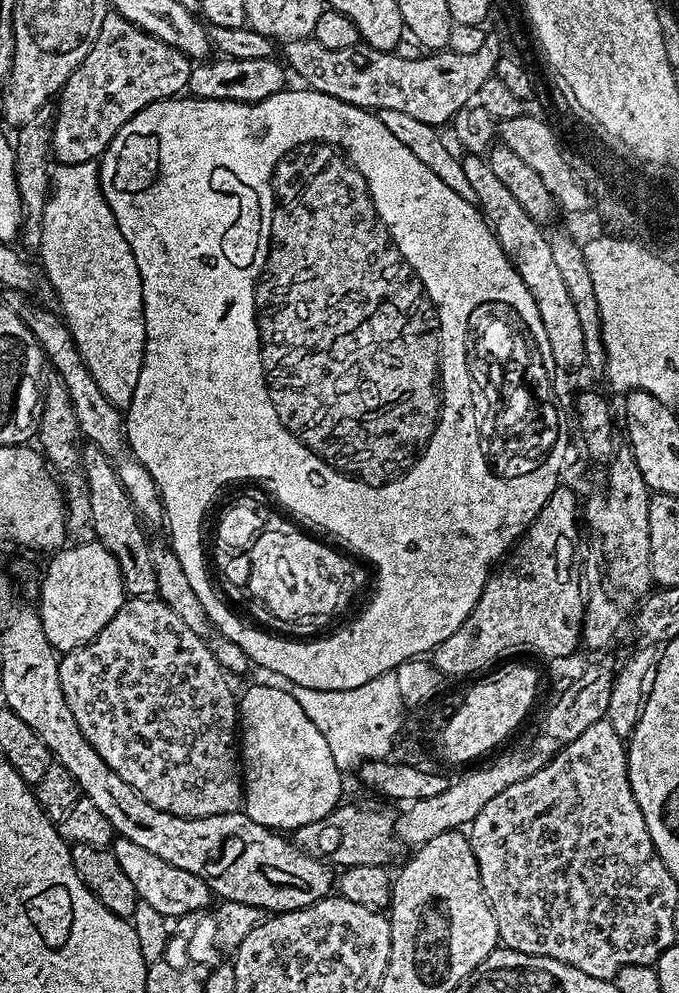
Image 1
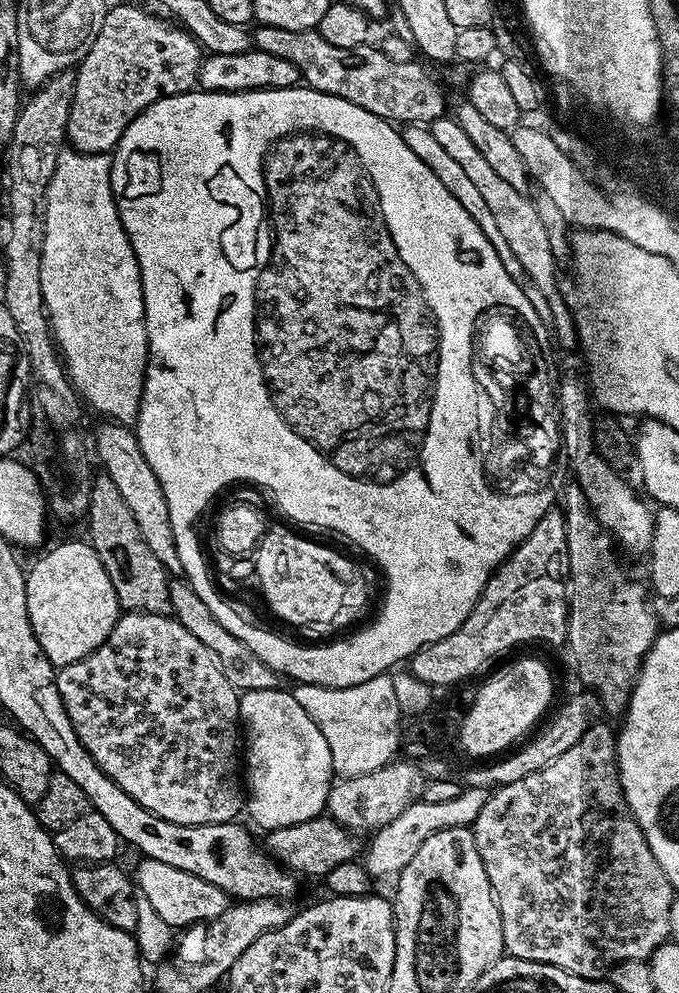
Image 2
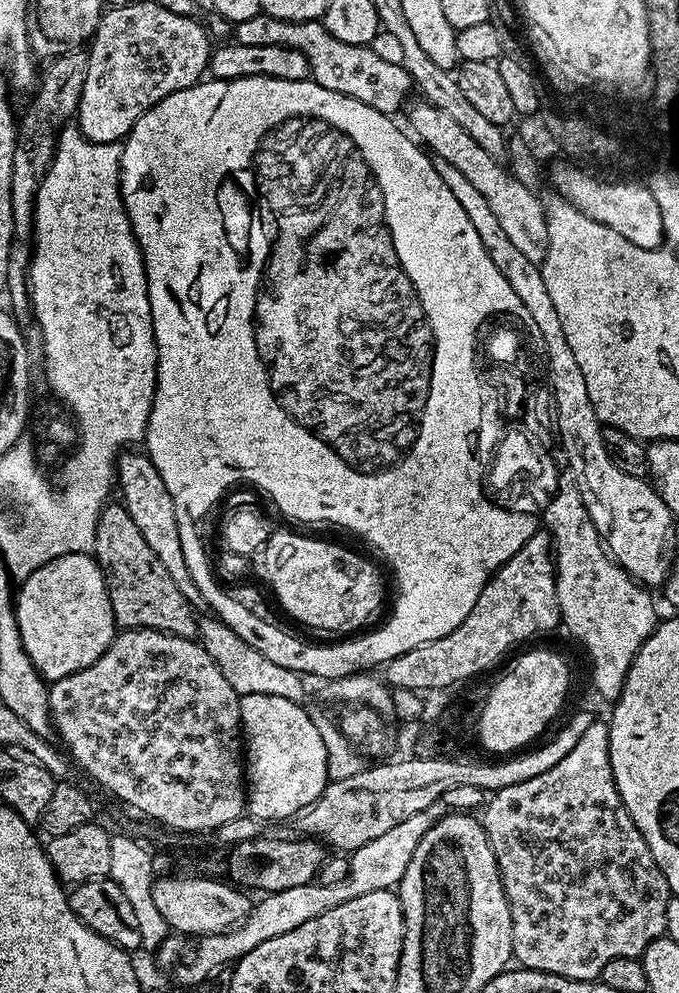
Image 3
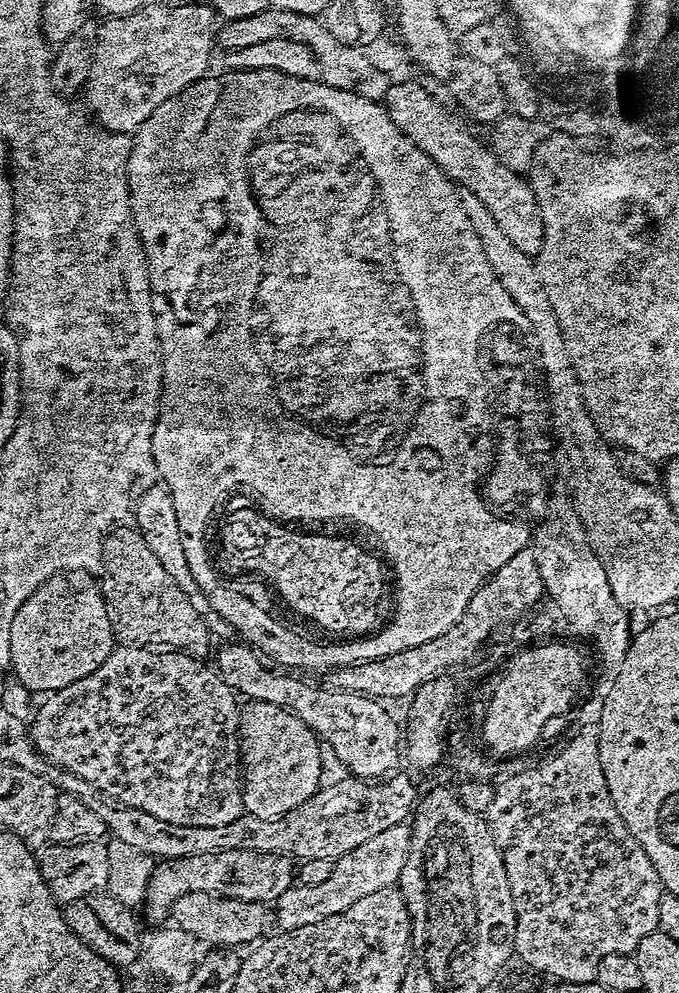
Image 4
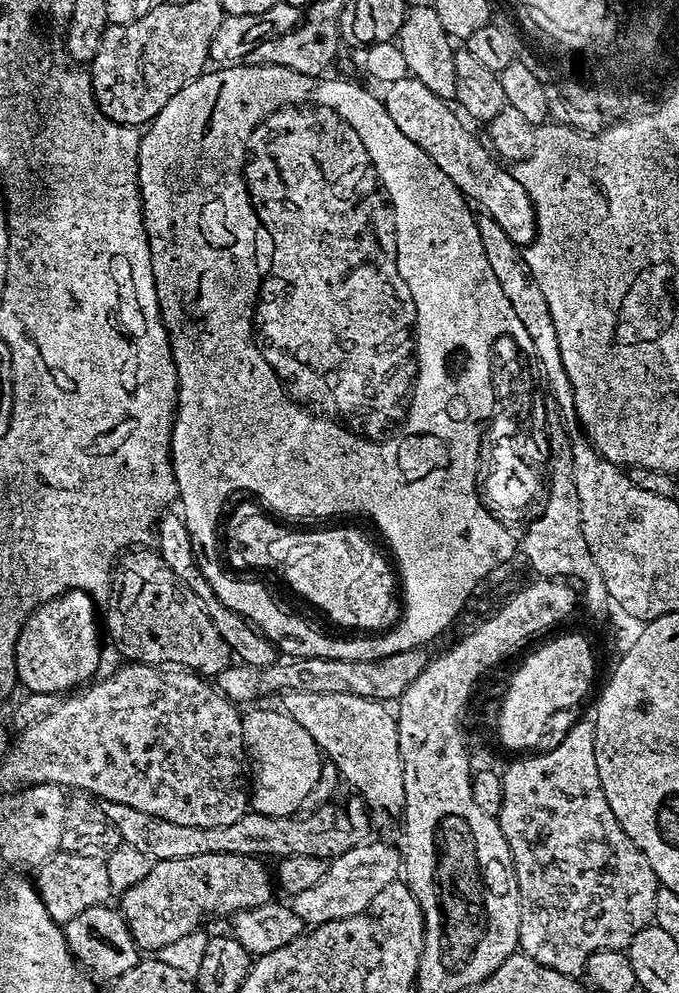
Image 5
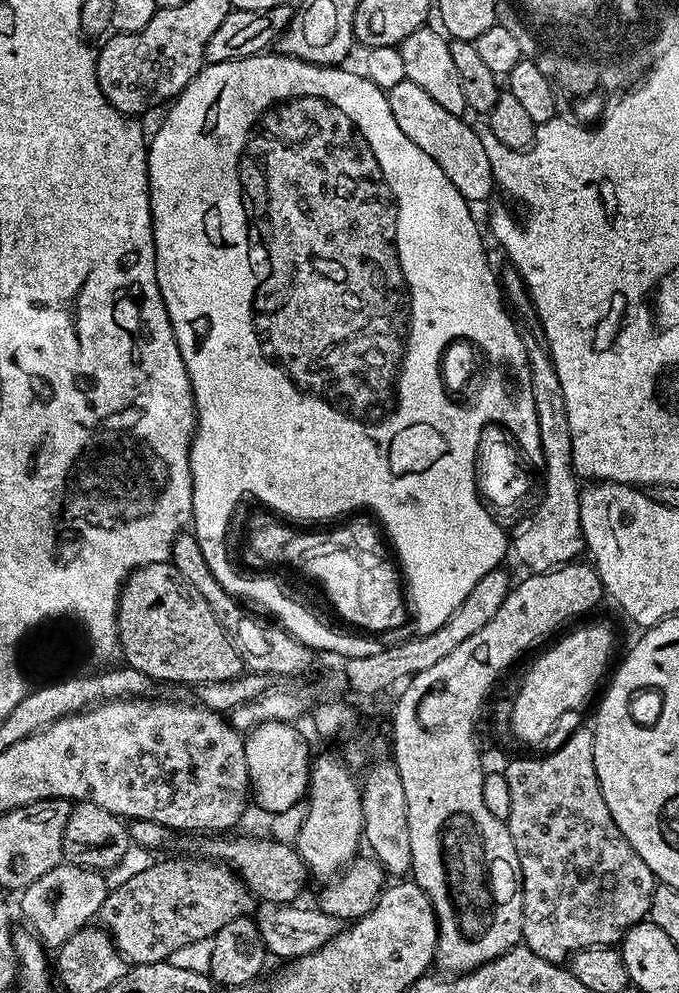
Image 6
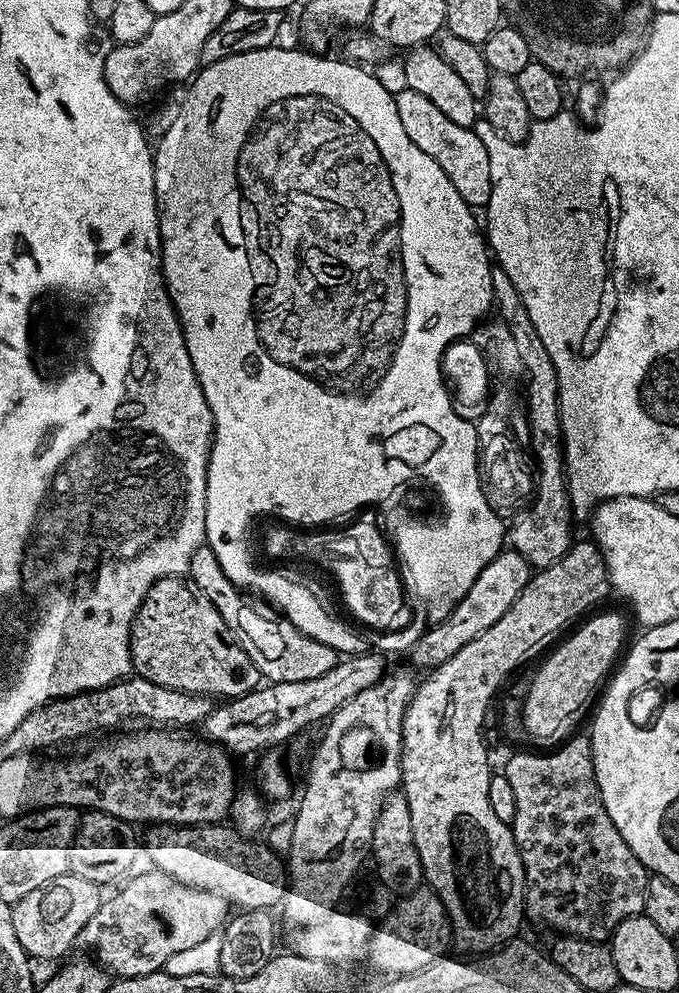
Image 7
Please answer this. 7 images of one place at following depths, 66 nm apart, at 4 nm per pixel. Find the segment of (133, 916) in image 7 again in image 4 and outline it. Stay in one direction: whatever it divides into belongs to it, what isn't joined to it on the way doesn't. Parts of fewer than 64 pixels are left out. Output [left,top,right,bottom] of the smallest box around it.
[143,850,294,920]

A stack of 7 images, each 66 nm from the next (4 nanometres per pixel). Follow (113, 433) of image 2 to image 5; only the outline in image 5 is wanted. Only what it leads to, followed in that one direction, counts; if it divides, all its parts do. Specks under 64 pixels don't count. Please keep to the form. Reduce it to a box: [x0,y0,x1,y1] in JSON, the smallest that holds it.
[154,510,278,668]

